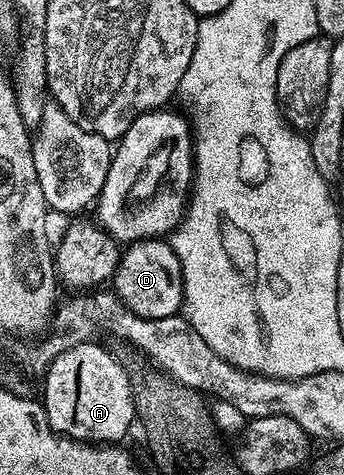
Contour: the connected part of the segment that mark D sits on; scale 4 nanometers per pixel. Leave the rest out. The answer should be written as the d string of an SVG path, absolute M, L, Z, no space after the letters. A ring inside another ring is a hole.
M160 237L138 239L135 243L127 244L110 283L121 302L143 319L170 317L181 310L184 302L184 278L180 262L171 242Z

